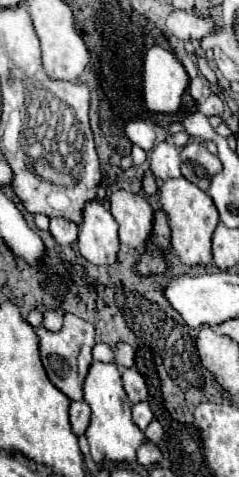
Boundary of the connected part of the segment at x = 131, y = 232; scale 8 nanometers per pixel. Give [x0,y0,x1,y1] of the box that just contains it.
[110,191,154,249]

